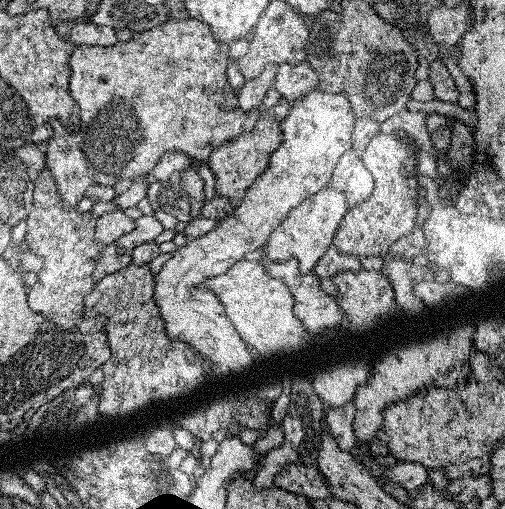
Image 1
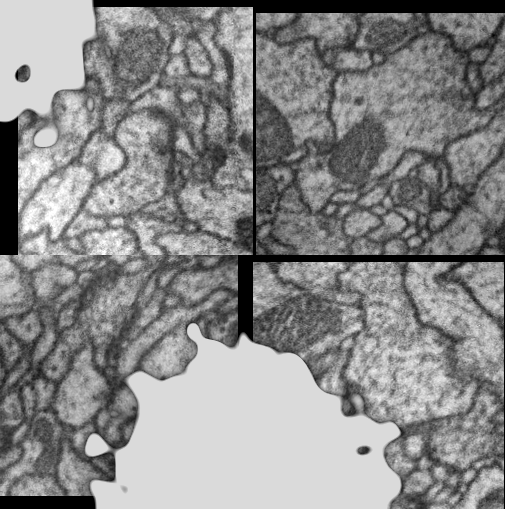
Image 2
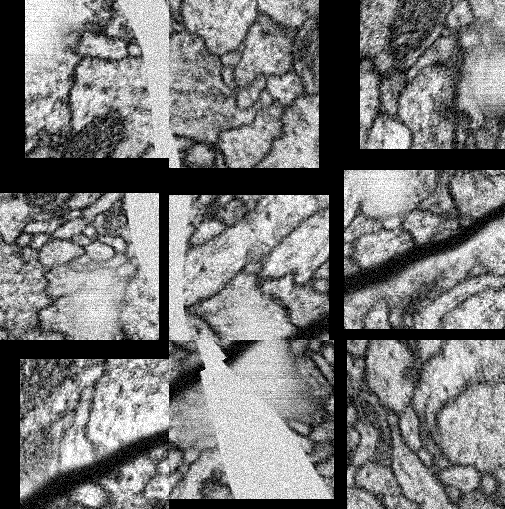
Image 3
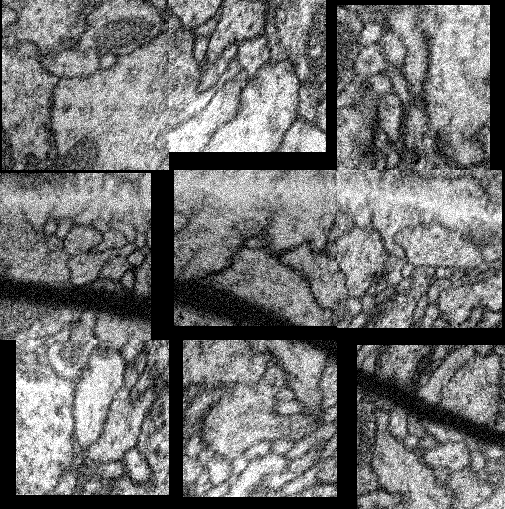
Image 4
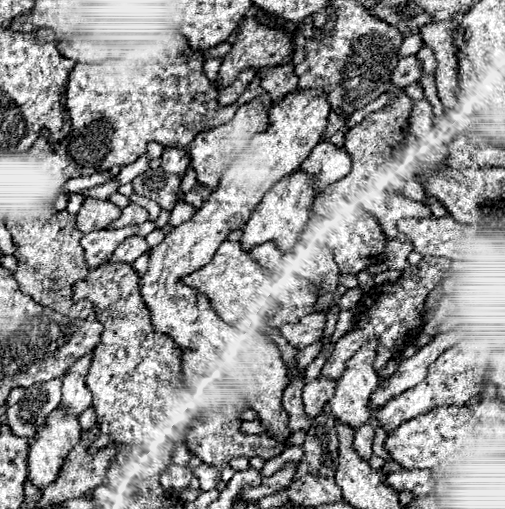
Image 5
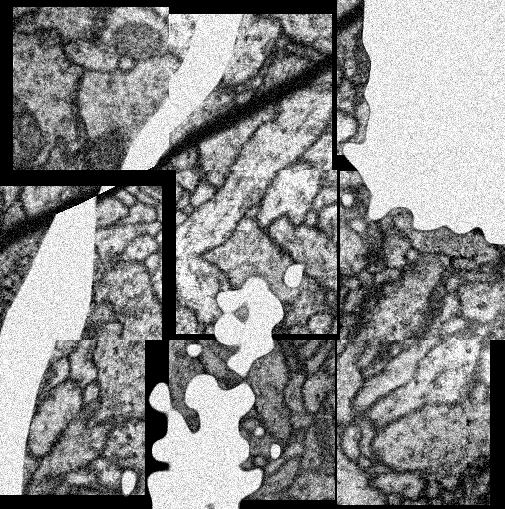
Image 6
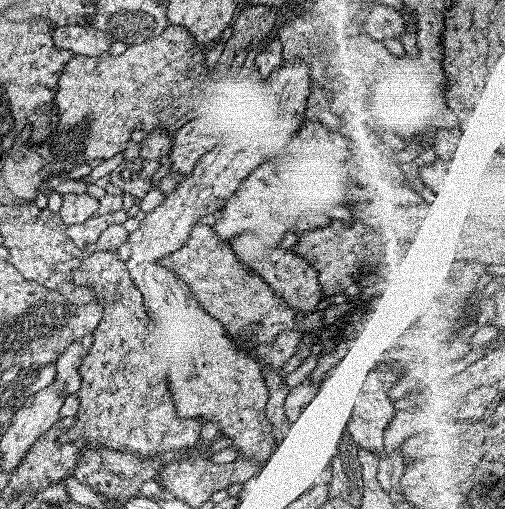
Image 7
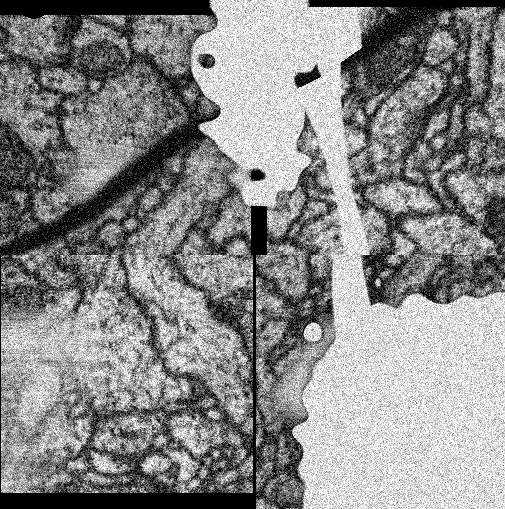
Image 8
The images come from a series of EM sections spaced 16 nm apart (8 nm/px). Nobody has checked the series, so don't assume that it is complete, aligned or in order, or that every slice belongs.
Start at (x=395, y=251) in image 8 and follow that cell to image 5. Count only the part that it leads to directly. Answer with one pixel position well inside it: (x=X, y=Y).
(x=397, y=255)

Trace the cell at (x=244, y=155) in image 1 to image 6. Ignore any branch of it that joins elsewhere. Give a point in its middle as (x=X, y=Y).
(x=219, y=144)

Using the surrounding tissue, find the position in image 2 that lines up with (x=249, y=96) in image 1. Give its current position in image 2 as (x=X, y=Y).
(x=487, y=97)

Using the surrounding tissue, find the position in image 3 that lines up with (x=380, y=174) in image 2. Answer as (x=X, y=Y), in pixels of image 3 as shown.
(x=81, y=206)

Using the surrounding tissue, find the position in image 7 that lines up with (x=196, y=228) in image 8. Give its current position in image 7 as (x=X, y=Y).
(x=199, y=224)

